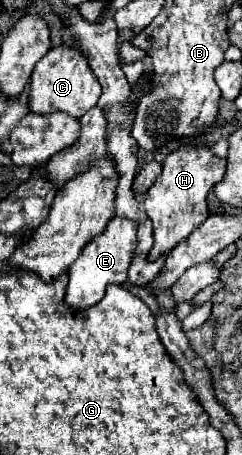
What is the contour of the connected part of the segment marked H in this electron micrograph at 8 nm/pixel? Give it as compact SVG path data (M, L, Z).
M180 147L164 159L160 179L156 179L156 183L148 189L144 199L144 211L154 223L154 247L150 249L148 261L172 251L180 239L186 239L196 227L200 227L200 223L204 223L204 219L208 219L210 211L206 197L210 189L224 177L224 171L226 159L214 157L208 147Z

